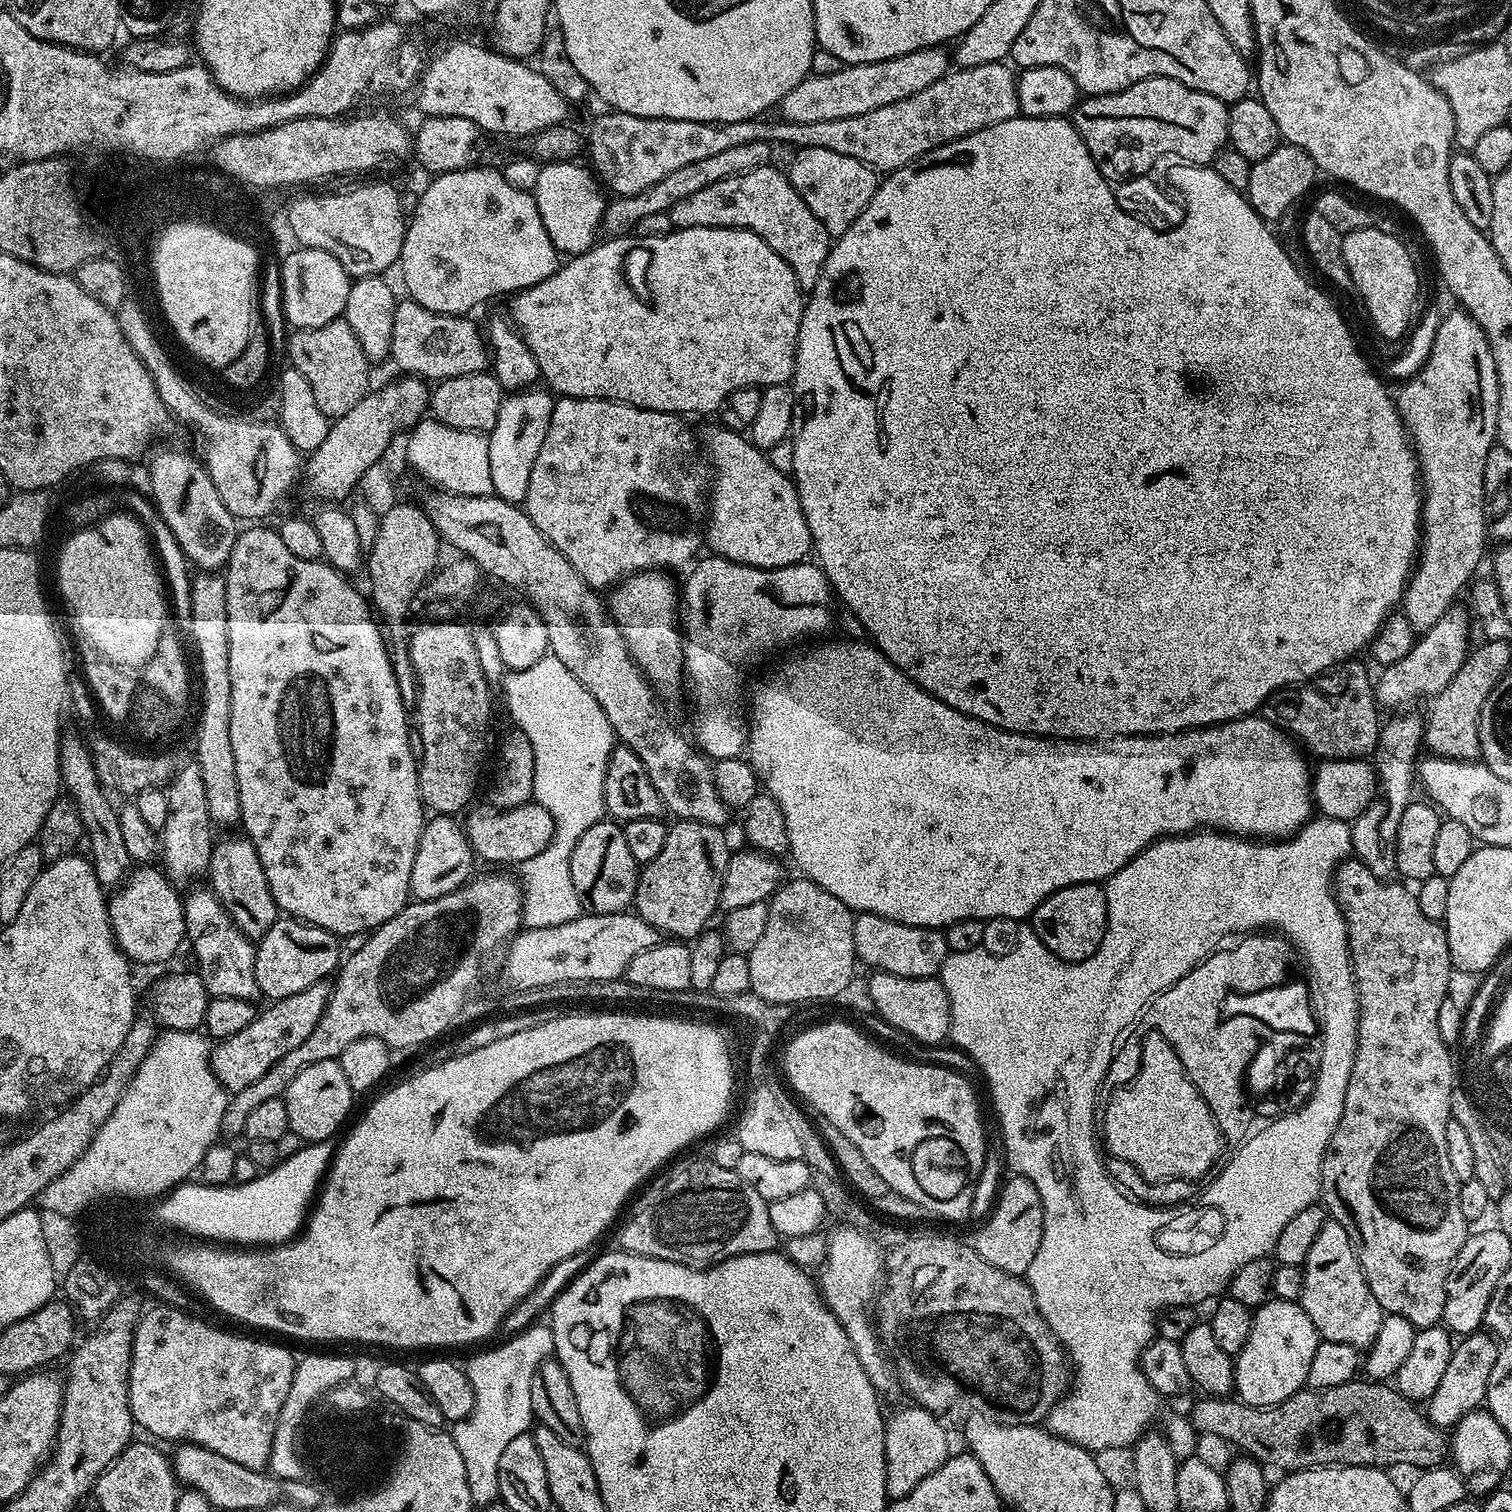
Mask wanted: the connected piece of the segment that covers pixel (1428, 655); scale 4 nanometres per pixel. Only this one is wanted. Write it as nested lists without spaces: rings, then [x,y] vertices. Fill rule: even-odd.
[[[1453,606],[1434,626],[1430,626],[1427,632],[1423,633],[1413,643],[1410,654],[1398,662],[1387,665],[1384,672],[1374,680],[1376,690],[1376,703],[1381,709],[1396,708],[1392,710],[1408,710],[1411,704],[1419,700],[1427,701],[1429,698],[1438,695],[1446,686],[1450,686],[1450,678],[1458,674],[1458,670],[1464,664],[1470,651],[1468,644],[1468,620],[1470,616],[1463,607]]]

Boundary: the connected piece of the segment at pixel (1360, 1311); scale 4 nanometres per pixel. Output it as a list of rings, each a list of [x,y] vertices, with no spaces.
[[[1325,1219],[1302,1267],[1304,1281],[1298,1303],[1306,1310],[1310,1322],[1314,1322],[1321,1340],[1346,1342],[1346,1346],[1366,1350],[1374,1338],[1378,1338],[1386,1313],[1366,1282],[1350,1234],[1346,1234],[1345,1228],[1336,1220]]]

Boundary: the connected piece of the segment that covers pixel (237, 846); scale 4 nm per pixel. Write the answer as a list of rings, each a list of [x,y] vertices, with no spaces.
[[[243,835],[228,836],[225,840],[217,839],[213,843],[206,876],[207,879],[212,879],[210,887],[222,902],[226,914],[230,914],[238,930],[242,930],[242,934],[246,934],[249,940],[258,942],[266,934],[266,930],[274,926],[278,919],[274,894],[270,894],[270,886],[266,882],[266,874],[262,870],[262,862],[255,846]]]

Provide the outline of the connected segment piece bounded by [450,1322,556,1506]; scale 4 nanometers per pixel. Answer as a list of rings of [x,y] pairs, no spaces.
[[[533,1323],[489,1352],[470,1357],[466,1363],[472,1387],[472,1410],[465,1419],[451,1425],[450,1435],[454,1446],[458,1446],[458,1454],[462,1454],[462,1462],[466,1462],[466,1486],[470,1486],[473,1505],[495,1504],[500,1500],[498,1462],[506,1445],[533,1427],[530,1386],[540,1363],[556,1350],[551,1327],[540,1323]]]

